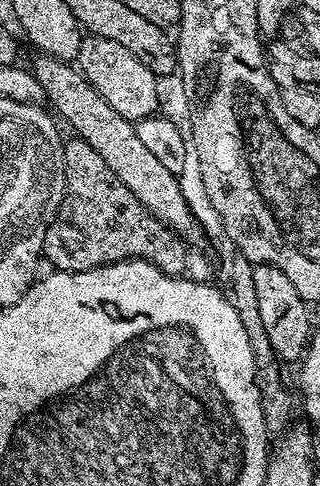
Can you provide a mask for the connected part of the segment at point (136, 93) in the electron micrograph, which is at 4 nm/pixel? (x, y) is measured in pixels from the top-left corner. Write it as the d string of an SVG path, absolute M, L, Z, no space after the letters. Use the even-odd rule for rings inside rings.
M83 37L76 66L88 80L88 84L96 88L96 92L100 92L100 96L108 100L108 104L112 104L112 108L116 108L116 112L120 112L120 116L124 116L128 121L137 123L142 118L159 113L159 79L123 45L116 44L113 40Z

